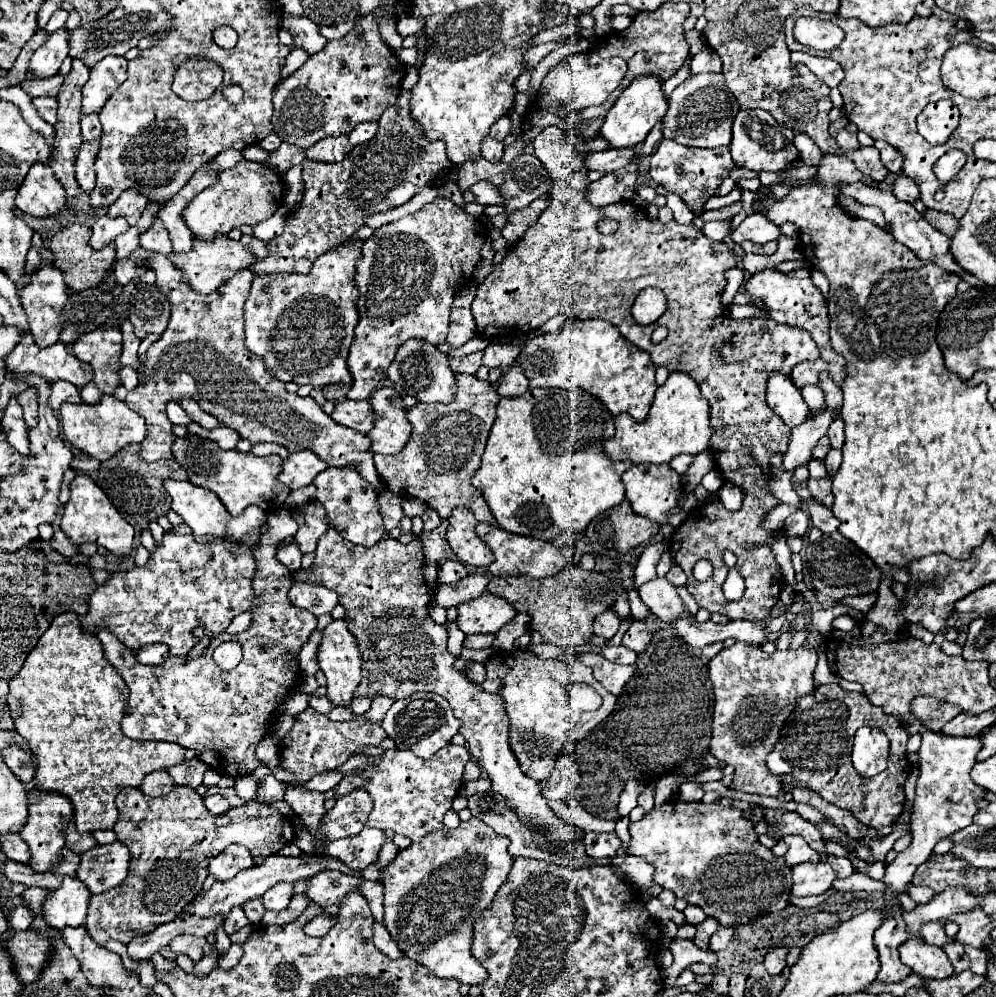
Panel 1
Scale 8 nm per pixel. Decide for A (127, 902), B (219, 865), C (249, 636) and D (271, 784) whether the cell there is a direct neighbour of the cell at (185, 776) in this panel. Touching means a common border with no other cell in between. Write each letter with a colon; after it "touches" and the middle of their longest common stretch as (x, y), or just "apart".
A: touches (186, 786)
B: apart
C: touches (202, 762)
D: apart

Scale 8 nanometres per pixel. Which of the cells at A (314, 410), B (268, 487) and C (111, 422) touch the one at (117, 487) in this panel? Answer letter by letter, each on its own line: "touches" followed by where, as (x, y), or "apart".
A: touches (150, 461)
B: touches (183, 469)
C: touches (119, 450)

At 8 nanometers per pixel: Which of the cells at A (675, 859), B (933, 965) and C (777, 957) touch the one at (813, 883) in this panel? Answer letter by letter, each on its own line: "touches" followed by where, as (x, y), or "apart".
A: touches (791, 881)
B: apart
C: apart

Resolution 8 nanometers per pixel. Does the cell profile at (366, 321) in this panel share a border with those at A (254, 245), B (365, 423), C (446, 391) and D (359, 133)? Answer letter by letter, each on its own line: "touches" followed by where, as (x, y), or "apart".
A: apart
B: touches (357, 400)
C: touches (402, 343)
D: apart

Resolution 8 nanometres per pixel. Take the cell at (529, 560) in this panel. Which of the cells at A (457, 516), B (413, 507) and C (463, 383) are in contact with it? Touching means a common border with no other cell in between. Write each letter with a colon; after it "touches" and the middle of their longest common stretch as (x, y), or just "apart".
A: touches (485, 543)
B: apart
C: touches (487, 522)

